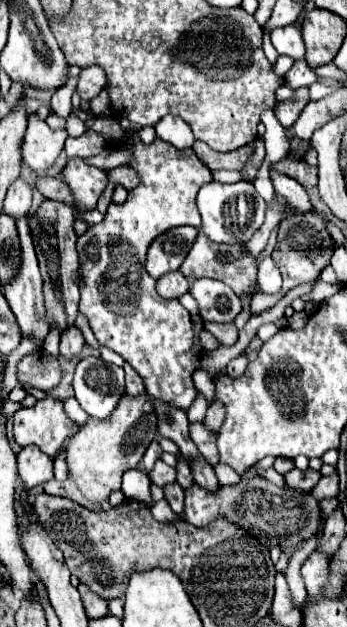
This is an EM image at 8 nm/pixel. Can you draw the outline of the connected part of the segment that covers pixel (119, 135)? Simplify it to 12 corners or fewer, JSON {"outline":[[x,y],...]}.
{"outline":[[86,121],[140,183],[78,237],[80,311],[146,393],[188,411],[190,313],[144,263],[200,227],[214,177],[194,149]]}

